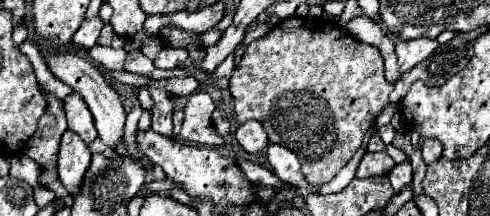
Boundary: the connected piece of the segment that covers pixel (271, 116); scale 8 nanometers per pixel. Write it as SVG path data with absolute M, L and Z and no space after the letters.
M289 17L289 19L283 19L279 21L263 39L259 41L253 41L241 63L235 67L233 75L231 75L231 85L229 85L229 91L235 99L235 115L239 113L239 123L245 123L249 119L257 119L261 121L263 129L267 131L267 137L269 137L269 143L277 143L277 145L283 145L283 147L289 147L301 161L301 171L305 173L307 181L313 183L313 185L323 185L323 183L329 183L337 173L339 169L353 157L353 153L359 149L361 145L361 139L369 127L369 123L373 121L375 115L381 113L381 109L387 105L387 99L389 99L389 93L391 93L391 83L385 81L383 77L383 57L379 53L379 49L375 45L369 45L369 43L363 43L363 41L357 41L355 37L351 37L343 27L335 25L331 19L325 19L323 17L323 23L321 19L307 19L307 17Z

